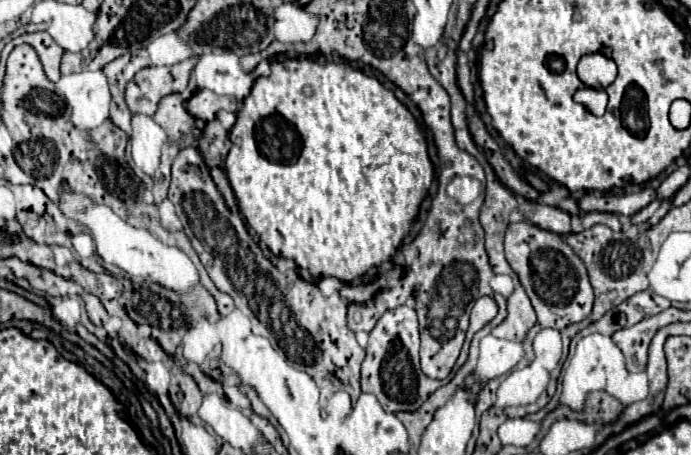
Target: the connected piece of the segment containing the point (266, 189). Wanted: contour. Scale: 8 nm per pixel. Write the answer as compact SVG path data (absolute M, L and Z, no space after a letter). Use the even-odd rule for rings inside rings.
M284 58L284 60L272 60L272 62L270 62L270 76L260 76L260 78L254 82L250 94L248 94L248 96L244 98L244 102L242 102L242 108L236 112L236 124L234 124L232 130L230 130L230 150L228 150L228 156L226 156L226 160L224 160L224 170L226 170L226 174L228 174L228 180L230 180L230 184L232 184L232 190L234 190L234 194L236 194L238 206L240 206L240 212L244 214L248 226L254 228L254 230L260 234L260 240L262 240L276 256L284 256L284 258L294 260L294 262L298 264L298 268L308 270L312 276L334 276L334 278L338 278L338 280L342 280L342 282L352 282L354 278L358 278L358 276L362 276L366 270L370 270L372 266L378 266L378 264L390 260L390 258L396 254L396 248L400 246L400 242L404 240L404 236L410 232L410 224L412 224L414 216L418 214L418 208L420 208L420 204L422 204L422 200L424 200L424 196L426 196L426 192L428 192L428 186L430 186L430 182L432 182L432 178L434 178L433 165L432 162L430 162L430 158L428 158L426 140L424 140L424 136L422 136L422 132L420 132L420 128L418 128L414 116L412 116L412 114L408 112L408 108L394 96L394 92L388 90L388 88L384 88L376 78L366 76L362 70L356 70L356 68L352 68L352 66L346 64L346 62L326 62L326 64L320 64L320 62L314 60L314 58ZM304 90L312 90L312 94L306 96Z

